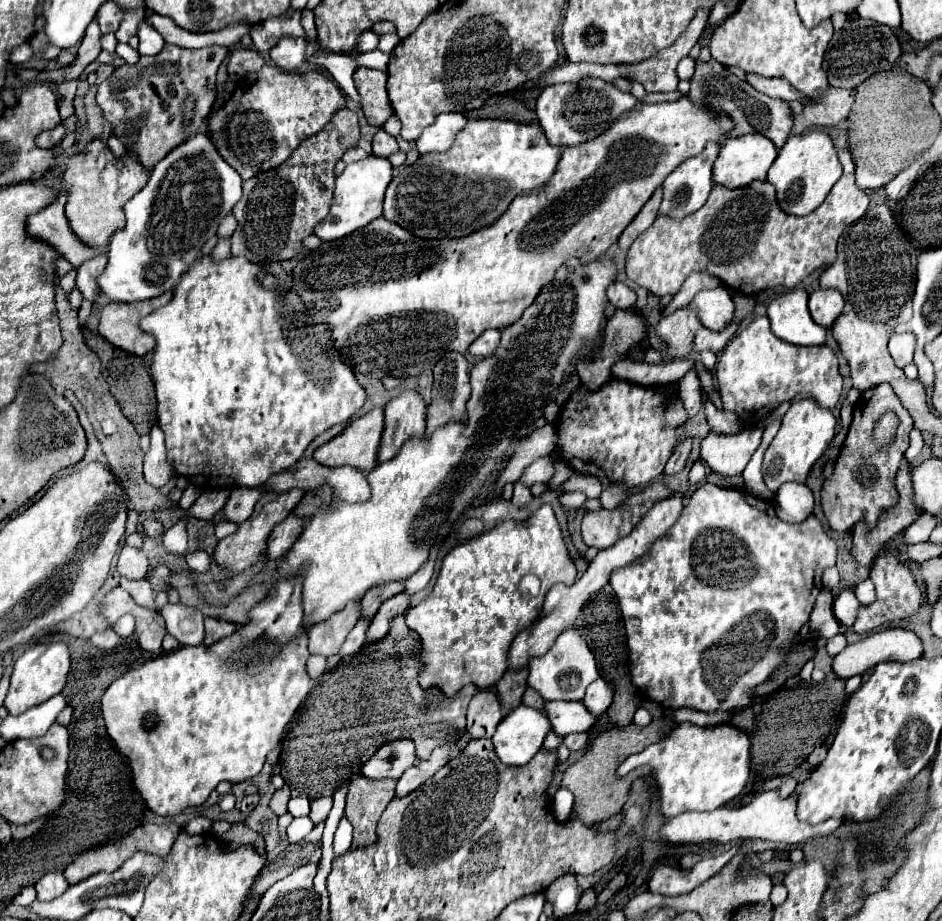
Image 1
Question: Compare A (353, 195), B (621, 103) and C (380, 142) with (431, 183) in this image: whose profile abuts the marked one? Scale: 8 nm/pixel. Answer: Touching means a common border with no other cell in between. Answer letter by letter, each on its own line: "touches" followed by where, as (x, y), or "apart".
A: touches (384, 195)
B: touches (546, 135)
C: apart

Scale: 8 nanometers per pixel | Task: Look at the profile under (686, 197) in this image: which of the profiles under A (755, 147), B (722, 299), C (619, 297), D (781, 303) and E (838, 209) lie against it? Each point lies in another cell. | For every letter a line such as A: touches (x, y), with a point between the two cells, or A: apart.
A: touches (712, 166)
B: apart
C: apart
D: apart
E: touches (691, 212)

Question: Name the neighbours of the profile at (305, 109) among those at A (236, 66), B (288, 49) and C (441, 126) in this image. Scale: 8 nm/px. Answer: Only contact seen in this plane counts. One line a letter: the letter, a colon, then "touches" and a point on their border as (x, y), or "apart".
A: touches (255, 72)
B: touches (280, 67)
C: apart

